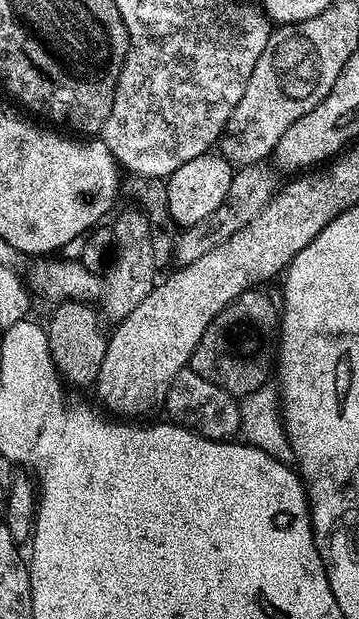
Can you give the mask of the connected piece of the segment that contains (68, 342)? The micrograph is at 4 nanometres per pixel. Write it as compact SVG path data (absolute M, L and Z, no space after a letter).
M77 300L60 302L54 309L56 311L52 313L51 320L45 323L45 330L55 369L64 384L72 388L90 388L101 369L101 361L105 361L105 349L109 338L108 332L103 332L103 323L99 320L100 312L95 312L96 308L90 302Z

